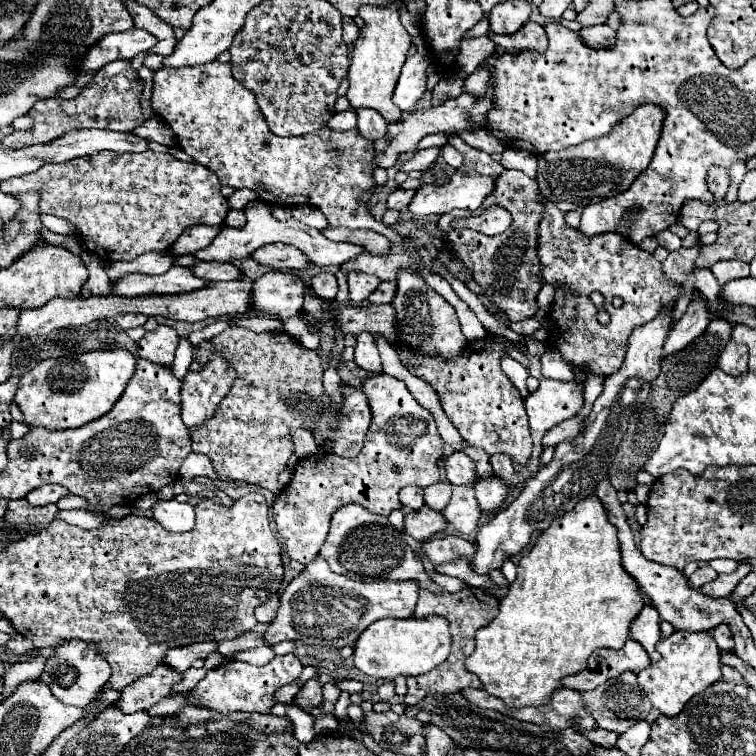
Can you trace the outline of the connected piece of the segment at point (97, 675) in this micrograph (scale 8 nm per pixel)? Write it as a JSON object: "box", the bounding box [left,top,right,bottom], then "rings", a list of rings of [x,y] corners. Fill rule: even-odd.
{"box":[41,641,111,707],"rings":[[[65,641],[61,647],[55,649],[55,657],[47,659],[47,665],[41,673],[41,679],[49,685],[53,695],[65,705],[75,707],[87,707],[91,701],[95,701],[101,687],[109,681],[109,677],[111,677],[109,663],[95,651],[95,647],[89,647],[85,641]]]}

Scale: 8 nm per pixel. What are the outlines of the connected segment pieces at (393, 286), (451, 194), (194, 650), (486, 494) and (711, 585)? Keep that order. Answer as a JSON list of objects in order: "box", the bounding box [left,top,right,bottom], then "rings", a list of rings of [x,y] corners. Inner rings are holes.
[{"box":[369,283,397,303],"rings":[[[381,283],[371,295],[369,295],[369,303],[391,303],[393,297],[397,293],[397,283]]]},{"box":[409,135,505,217],"rings":[[[447,135],[447,143],[453,145],[455,149],[459,149],[463,155],[465,155],[465,161],[463,165],[455,171],[455,175],[445,181],[443,185],[427,185],[427,187],[421,187],[409,209],[415,217],[429,217],[429,215],[441,215],[441,213],[449,213],[451,209],[469,209],[469,211],[475,211],[481,207],[481,203],[485,201],[485,197],[489,197],[493,191],[495,191],[495,181],[497,177],[505,171],[501,163],[493,161],[489,153],[485,151],[479,151],[479,149],[473,149],[469,147],[463,139],[459,139],[457,135]]]},{"box":[163,641,217,673],"rings":[[[207,641],[207,643],[195,643],[195,645],[187,645],[187,647],[169,649],[163,657],[163,665],[175,669],[177,673],[183,673],[191,667],[191,663],[195,659],[205,659],[207,655],[211,655],[215,651],[215,647],[217,647],[215,641]]]},{"box":[475,477,509,515],"rings":[[[501,477],[481,479],[475,485],[475,493],[477,493],[477,501],[479,501],[481,511],[487,515],[493,515],[505,507],[507,497],[509,497],[509,483]]]},{"box":[701,561,751,598],"rings":[[[741,561],[739,567],[731,574],[719,574],[715,580],[706,583],[701,587],[701,591],[710,597],[715,598],[727,598],[727,595],[731,593],[737,583],[741,581],[743,575],[747,575],[751,571],[751,565],[749,561]]]}]

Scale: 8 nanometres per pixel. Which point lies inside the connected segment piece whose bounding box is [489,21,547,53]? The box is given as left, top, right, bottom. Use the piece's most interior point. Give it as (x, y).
(532, 37)

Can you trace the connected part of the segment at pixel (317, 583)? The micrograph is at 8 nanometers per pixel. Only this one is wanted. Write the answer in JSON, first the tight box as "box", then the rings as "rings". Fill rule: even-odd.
{"box":[263,555,419,649],"rings":[[[317,555],[303,573],[299,573],[283,591],[281,595],[281,605],[279,605],[279,613],[275,617],[273,623],[269,623],[267,631],[263,633],[263,639],[269,647],[295,639],[301,641],[305,645],[321,645],[321,647],[333,647],[333,649],[341,649],[345,645],[353,645],[357,641],[357,637],[367,629],[367,625],[391,617],[391,619],[407,619],[413,617],[413,609],[417,603],[417,595],[419,595],[419,583],[417,581],[373,581],[373,583],[361,583],[361,581],[353,581],[341,575],[335,575],[327,561],[323,561],[321,555]]]}

